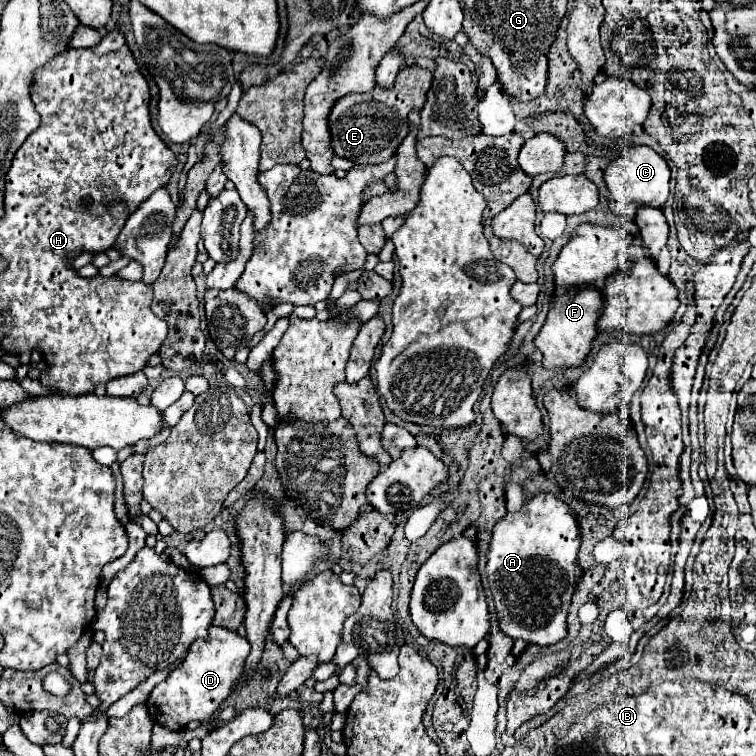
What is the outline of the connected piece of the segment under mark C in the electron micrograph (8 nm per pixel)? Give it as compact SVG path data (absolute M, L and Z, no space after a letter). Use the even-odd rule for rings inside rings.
M633 146L623 156L615 158L607 170L605 170L605 182L607 182L607 200L609 208L623 218L633 220L639 206L653 206L663 208L669 196L669 176L671 170L667 162L649 146Z

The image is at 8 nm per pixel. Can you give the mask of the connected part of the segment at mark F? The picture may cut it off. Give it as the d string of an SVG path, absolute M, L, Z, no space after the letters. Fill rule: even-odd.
M587 286L585 290L565 290L561 296L555 296L553 308L547 314L547 320L535 338L535 346L543 354L541 364L549 368L577 368L583 366L587 354L591 352L591 342L597 336L597 320L601 316L601 294L599 290Z

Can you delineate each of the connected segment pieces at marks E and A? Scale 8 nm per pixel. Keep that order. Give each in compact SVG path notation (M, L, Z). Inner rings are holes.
M417 64L405 66L397 72L393 88L381 90L379 86L375 86L367 94L347 94L341 100L337 100L329 116L331 142L335 154L353 160L355 164L379 164L389 160L397 152L405 134L409 134L407 114L423 108L427 92L431 88L431 80L433 80L431 70L425 70ZM397 120L399 120L399 132L397 132Z
M547 492L533 496L521 512L507 514L495 524L487 554L487 578L499 626L507 636L537 646L551 646L567 636L567 610L575 592L579 546L579 526L571 508Z

